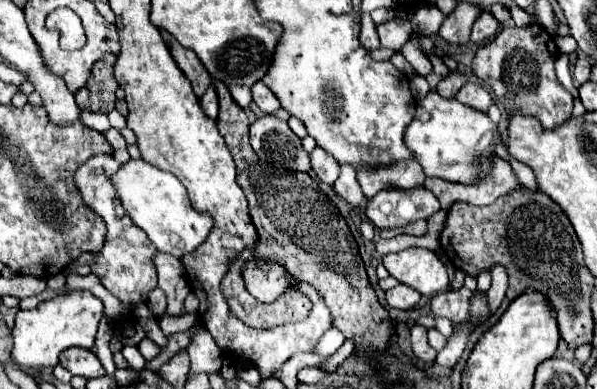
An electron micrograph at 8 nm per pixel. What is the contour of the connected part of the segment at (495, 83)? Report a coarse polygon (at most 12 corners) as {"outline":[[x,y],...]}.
{"outline":[[541,25],[505,27],[473,71],[509,115],[563,125],[573,95]]}

